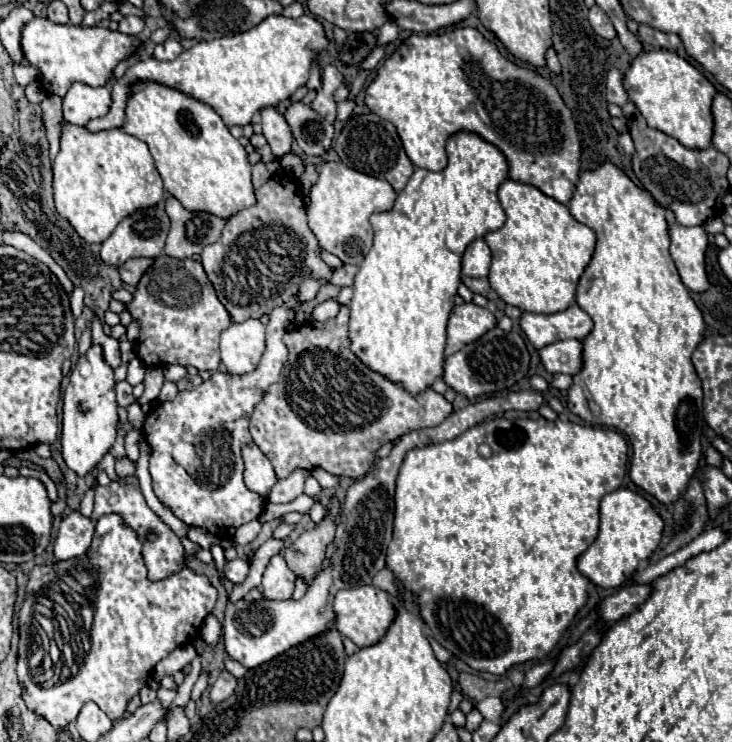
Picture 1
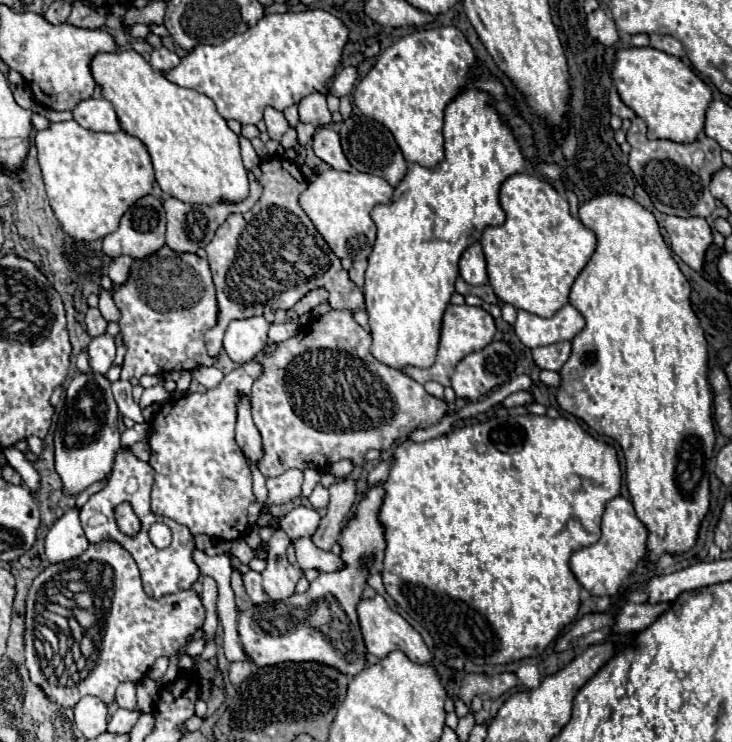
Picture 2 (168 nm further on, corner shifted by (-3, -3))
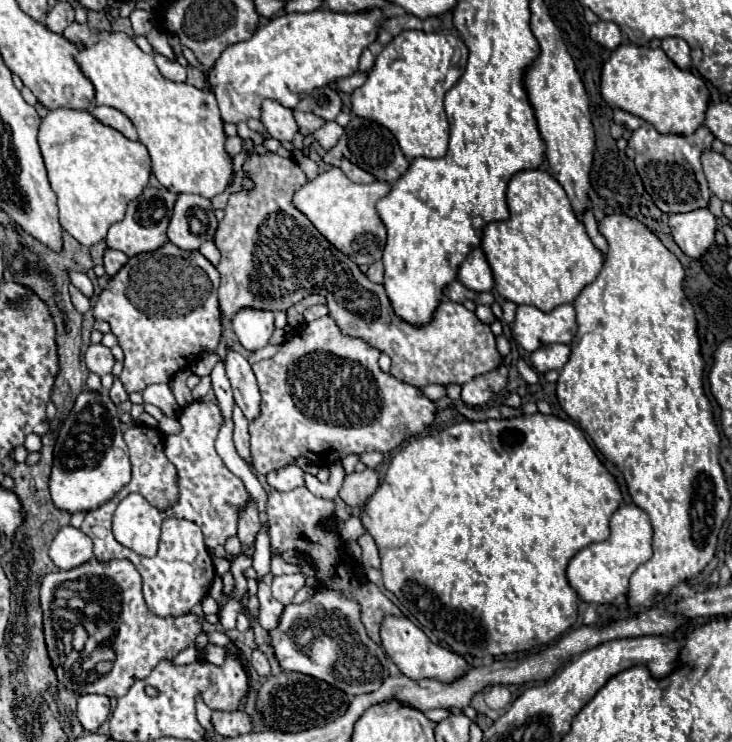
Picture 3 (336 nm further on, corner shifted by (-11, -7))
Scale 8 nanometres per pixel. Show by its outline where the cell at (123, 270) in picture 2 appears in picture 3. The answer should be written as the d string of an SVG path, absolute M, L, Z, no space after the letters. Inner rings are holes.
M107 249L105 251L105 257L103 257L103 265L105 265L105 271L107 271L107 275L109 277L113 277L113 275L117 275L117 271L129 261L129 257L125 255L125 253L121 253L121 251L115 251L115 249Z

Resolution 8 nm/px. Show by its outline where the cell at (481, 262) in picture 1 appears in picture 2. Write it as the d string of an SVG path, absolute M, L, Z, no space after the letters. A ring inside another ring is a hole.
M479 243L469 245L461 259L459 259L459 275L469 285L483 285L487 283L487 267L485 267L485 255Z

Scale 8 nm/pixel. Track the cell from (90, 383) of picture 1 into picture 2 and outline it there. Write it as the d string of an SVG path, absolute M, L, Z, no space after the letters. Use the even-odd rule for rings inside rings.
M77 373L67 387L65 407L55 429L55 471L61 477L65 495L79 495L89 485L107 479L113 469L119 441L119 411L111 393L111 383L103 375Z

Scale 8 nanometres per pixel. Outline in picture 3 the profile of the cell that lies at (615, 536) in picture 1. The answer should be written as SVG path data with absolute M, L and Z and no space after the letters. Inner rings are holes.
M621 505L611 521L609 521L611 535L607 541L593 543L581 549L567 567L567 579L571 587L579 593L579 597L587 603L613 603L619 595L627 593L629 577L633 571L651 559L651 523L643 509L637 505Z

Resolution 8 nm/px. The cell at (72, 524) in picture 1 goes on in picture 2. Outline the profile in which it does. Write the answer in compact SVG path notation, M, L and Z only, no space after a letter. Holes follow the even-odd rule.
M69 509L47 533L45 555L49 563L61 563L79 557L89 547L83 527L79 523L79 511Z

